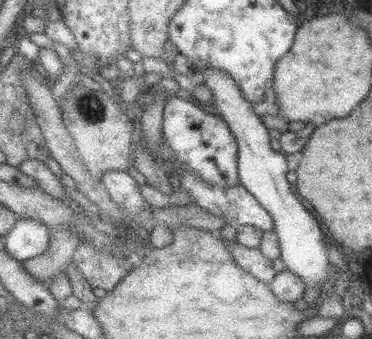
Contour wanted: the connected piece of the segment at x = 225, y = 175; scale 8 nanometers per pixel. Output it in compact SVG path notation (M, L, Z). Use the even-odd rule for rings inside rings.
M171 94L164 108L163 139L173 161L187 165L192 173L220 187L239 186L238 142L219 114L207 113L191 100Z

